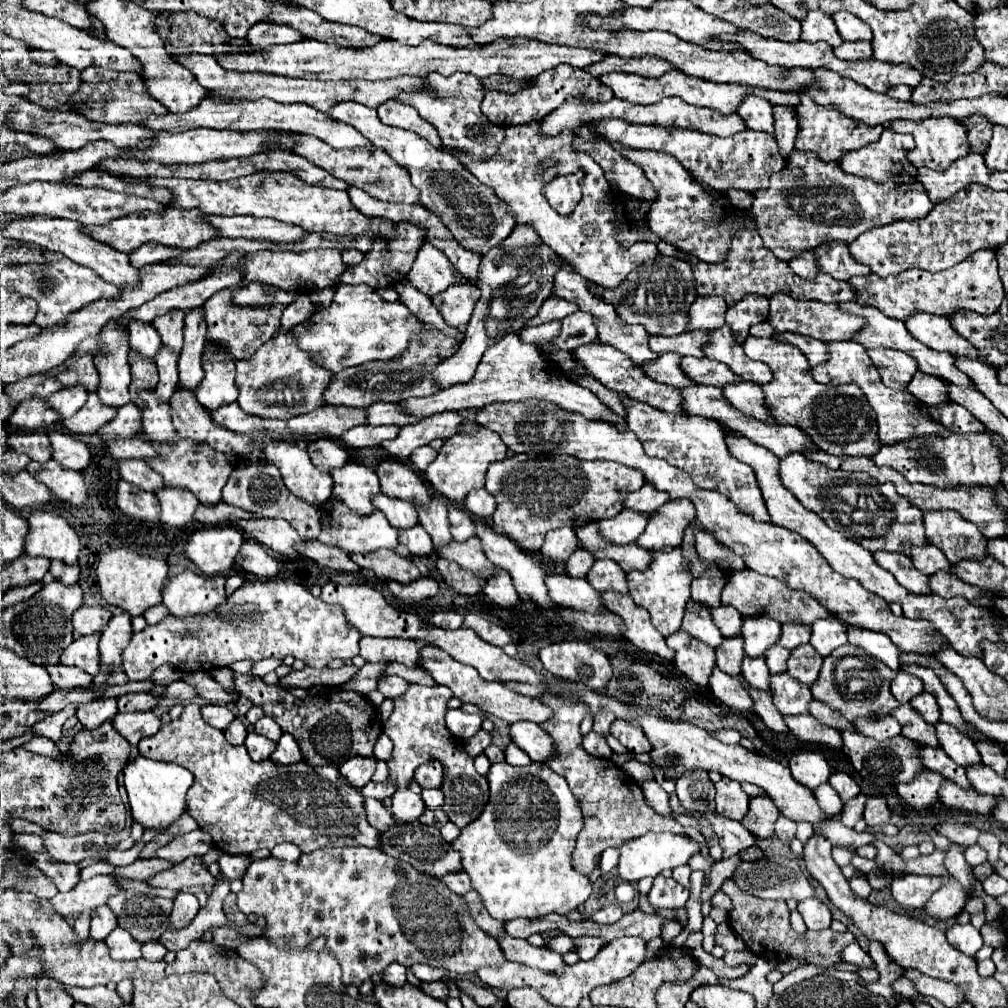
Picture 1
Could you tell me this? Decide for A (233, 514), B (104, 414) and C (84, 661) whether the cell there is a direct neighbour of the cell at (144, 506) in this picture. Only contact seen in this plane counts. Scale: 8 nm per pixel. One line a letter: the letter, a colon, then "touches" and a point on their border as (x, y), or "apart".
A: apart
B: apart
C: apart

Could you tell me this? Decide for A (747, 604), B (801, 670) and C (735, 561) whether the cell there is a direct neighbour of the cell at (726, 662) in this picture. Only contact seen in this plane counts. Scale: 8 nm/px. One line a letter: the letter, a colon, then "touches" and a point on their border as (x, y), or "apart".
A: apart
B: apart
C: apart

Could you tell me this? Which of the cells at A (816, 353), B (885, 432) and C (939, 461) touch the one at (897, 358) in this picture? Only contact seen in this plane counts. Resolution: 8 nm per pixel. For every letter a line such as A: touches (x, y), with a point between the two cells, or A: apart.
A: apart
B: touches (880, 375)
C: apart

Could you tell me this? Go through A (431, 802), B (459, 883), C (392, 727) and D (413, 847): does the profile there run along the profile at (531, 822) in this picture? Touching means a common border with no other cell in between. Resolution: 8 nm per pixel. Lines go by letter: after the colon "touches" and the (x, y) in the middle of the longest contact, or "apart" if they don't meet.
A: apart
B: touches (469, 877)
C: touches (485, 804)
D: touches (459, 855)

